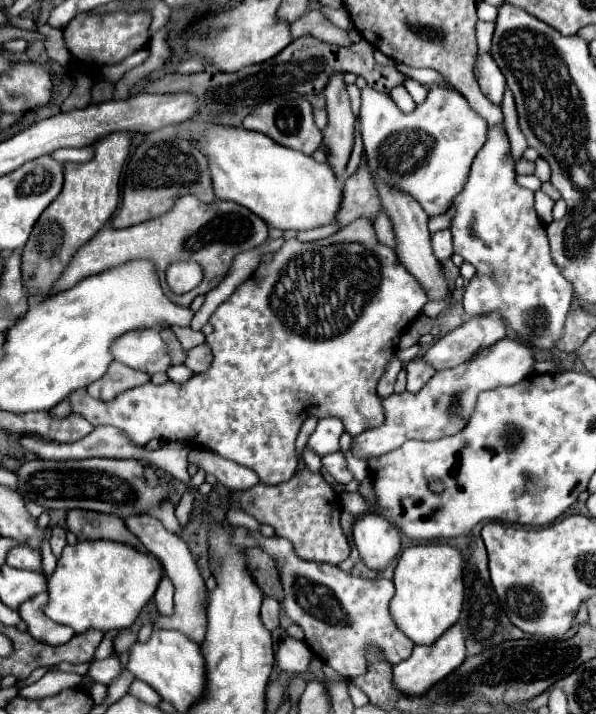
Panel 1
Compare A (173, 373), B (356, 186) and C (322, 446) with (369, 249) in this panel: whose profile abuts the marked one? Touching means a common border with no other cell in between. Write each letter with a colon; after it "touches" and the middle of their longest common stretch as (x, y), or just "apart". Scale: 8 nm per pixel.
A: touches (181, 382)
B: touches (355, 220)
C: touches (336, 417)

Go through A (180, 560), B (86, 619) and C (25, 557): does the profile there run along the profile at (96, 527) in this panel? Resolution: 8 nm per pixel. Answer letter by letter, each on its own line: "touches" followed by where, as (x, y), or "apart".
A: touches (134, 535)
B: touches (114, 541)
C: apart

